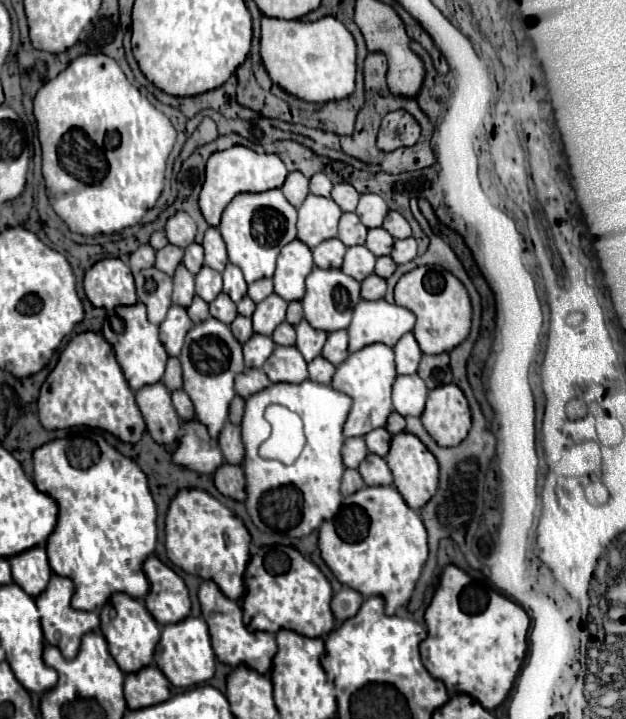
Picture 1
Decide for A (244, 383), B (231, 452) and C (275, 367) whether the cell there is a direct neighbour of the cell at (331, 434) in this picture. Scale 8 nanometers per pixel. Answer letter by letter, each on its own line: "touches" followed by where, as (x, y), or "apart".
A: touches (258, 391)
B: touches (243, 443)
C: touches (290, 382)

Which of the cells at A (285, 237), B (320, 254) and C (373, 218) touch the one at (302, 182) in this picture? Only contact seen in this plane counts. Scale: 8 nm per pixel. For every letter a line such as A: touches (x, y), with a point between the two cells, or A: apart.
A: touches (286, 199)
B: apart
C: apart

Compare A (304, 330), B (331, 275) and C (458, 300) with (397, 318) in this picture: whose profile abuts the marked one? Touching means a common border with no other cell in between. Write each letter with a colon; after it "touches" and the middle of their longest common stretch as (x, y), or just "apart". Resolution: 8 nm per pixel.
A: apart
B: touches (352, 314)
C: touches (408, 310)

